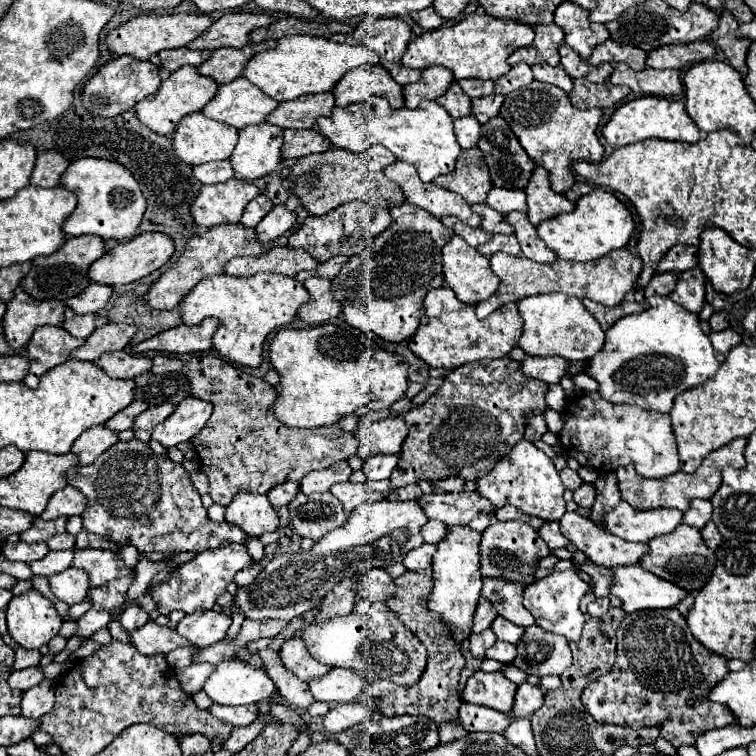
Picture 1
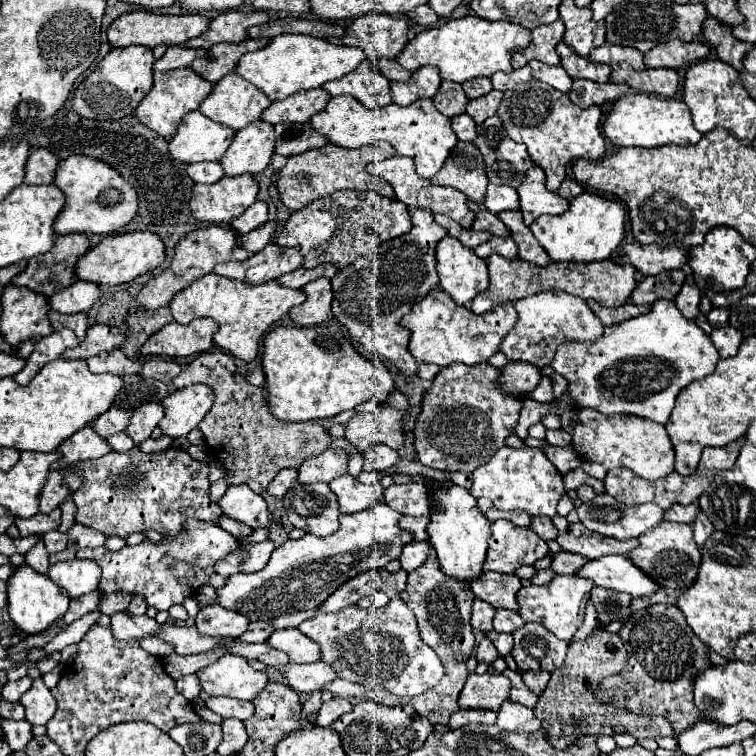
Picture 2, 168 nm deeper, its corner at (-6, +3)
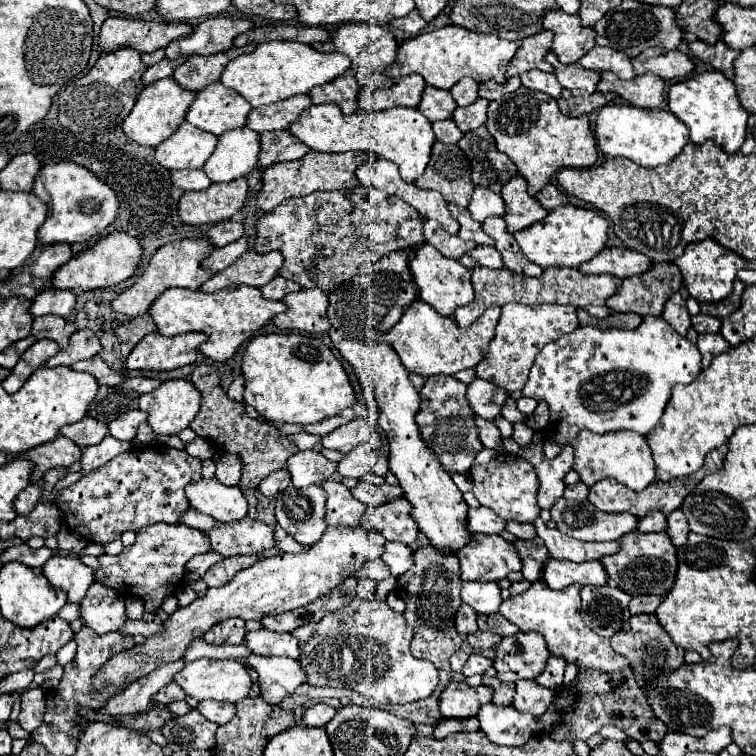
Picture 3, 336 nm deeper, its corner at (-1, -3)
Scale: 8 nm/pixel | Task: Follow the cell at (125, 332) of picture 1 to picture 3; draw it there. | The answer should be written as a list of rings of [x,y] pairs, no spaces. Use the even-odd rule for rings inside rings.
[[[77,330],[73,336],[71,336],[71,342],[69,342],[69,348],[67,350],[61,350],[57,356],[49,358],[45,362],[47,368],[53,368],[53,366],[71,366],[79,360],[87,360],[87,358],[95,358],[97,354],[101,352],[101,344],[97,340],[97,336],[91,332],[91,330]]]

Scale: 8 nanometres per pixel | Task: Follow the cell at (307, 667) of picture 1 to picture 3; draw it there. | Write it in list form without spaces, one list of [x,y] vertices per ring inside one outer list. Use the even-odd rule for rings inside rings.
[[[259,630],[249,632],[245,636],[245,644],[253,650],[253,654],[259,656],[287,656],[293,660],[299,660],[299,640],[285,632],[271,632],[271,630]]]

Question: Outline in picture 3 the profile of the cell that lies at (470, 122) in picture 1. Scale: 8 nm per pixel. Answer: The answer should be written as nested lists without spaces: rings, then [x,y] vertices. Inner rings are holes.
[[[443,120],[443,122],[433,122],[433,132],[437,136],[437,140],[445,142],[445,144],[457,144],[463,136],[463,132],[457,128],[457,124],[453,120]]]

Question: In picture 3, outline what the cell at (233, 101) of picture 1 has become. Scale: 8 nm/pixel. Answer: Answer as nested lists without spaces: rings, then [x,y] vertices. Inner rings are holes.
[[[221,82],[197,92],[195,102],[187,112],[187,122],[221,136],[227,130],[245,126],[253,106],[237,92],[225,88]]]

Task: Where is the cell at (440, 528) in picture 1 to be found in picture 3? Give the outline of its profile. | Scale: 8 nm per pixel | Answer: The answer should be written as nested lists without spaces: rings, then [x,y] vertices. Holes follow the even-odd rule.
[[[393,500],[377,508],[367,508],[361,526],[377,528],[387,540],[403,542],[407,546],[417,542],[419,528],[411,518],[411,504],[407,500]]]

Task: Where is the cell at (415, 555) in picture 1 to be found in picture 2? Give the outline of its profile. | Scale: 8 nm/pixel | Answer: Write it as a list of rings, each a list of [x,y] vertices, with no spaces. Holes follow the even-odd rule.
[[[416,540],[408,542],[408,544],[402,548],[402,554],[400,554],[400,558],[398,558],[402,570],[412,572],[412,570],[416,570],[418,566],[422,566],[424,560],[426,560],[426,556],[428,556],[428,552],[430,552],[430,542],[428,542],[428,540],[424,540],[424,542],[416,542]]]

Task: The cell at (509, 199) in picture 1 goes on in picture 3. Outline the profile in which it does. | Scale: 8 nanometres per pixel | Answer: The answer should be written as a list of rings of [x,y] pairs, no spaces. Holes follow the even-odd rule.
[[[477,186],[469,204],[469,212],[479,222],[489,216],[505,216],[505,202],[501,200],[501,194],[493,194],[489,188]]]

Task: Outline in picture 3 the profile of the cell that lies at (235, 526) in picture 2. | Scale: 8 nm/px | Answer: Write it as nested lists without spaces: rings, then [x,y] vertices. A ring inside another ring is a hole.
[[[189,510],[189,512],[185,512],[181,522],[187,524],[187,526],[191,526],[191,528],[197,528],[197,530],[201,530],[201,532],[205,532],[205,530],[217,526],[217,522],[215,522],[211,516],[205,516],[205,514],[197,512],[197,510]]]

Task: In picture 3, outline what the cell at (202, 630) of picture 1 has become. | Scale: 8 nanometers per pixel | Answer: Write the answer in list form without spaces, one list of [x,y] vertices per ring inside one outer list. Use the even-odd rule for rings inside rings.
[[[229,618],[221,624],[215,624],[203,636],[209,644],[243,644],[245,640],[245,622],[241,618]]]

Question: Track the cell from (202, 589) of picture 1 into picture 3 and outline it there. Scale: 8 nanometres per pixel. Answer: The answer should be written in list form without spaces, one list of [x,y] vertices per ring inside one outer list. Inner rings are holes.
[[[157,522],[137,532],[137,542],[125,548],[119,556],[99,556],[99,568],[95,570],[95,582],[107,584],[123,598],[139,596],[145,602],[145,612],[157,614],[167,596],[173,596],[177,586],[185,580],[185,564],[203,552],[209,552],[209,538],[185,524]]]

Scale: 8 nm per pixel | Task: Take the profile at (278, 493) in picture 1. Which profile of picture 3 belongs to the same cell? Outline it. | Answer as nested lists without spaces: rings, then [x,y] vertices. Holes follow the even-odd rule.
[[[279,470],[279,472],[273,472],[269,474],[261,484],[259,484],[259,490],[267,496],[267,498],[275,498],[281,490],[285,490],[287,486],[291,484],[291,476],[287,470]]]

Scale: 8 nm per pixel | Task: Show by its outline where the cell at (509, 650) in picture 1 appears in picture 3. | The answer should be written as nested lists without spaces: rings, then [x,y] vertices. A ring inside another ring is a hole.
[[[475,632],[467,636],[471,648],[475,650],[495,650],[495,646],[501,642],[501,636],[497,636],[495,632]]]

